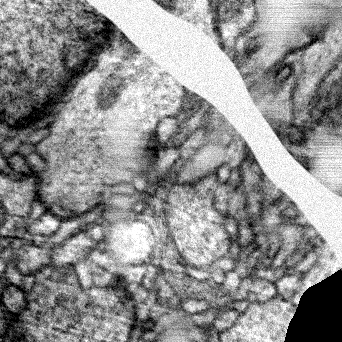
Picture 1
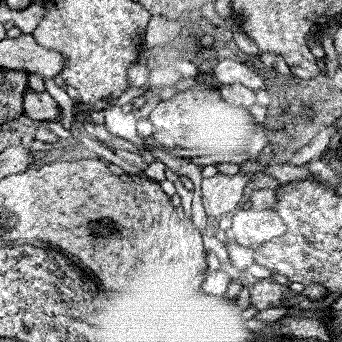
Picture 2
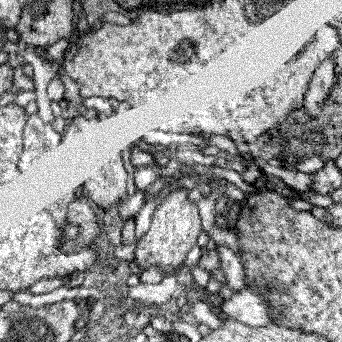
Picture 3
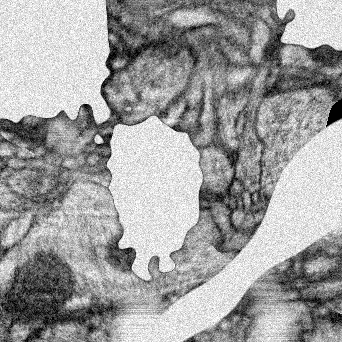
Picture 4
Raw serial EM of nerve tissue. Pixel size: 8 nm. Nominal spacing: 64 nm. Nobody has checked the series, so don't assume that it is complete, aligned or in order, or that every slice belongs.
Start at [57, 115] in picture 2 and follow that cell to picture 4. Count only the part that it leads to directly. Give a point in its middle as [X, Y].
[3, 150]

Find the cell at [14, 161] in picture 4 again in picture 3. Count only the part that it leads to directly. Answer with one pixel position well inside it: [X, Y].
[310, 165]

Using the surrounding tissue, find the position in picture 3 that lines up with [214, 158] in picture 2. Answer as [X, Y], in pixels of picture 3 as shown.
[138, 210]

